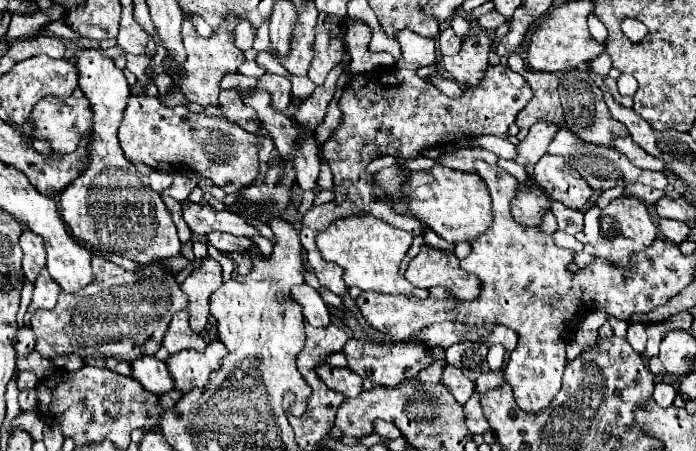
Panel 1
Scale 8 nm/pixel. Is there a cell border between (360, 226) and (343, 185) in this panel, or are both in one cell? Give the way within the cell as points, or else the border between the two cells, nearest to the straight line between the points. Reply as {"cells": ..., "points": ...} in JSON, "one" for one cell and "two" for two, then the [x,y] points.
{"cells":"two","points":[[320,233],[325,231],[334,221],[353,216],[372,216],[398,226],[400,229]]}

